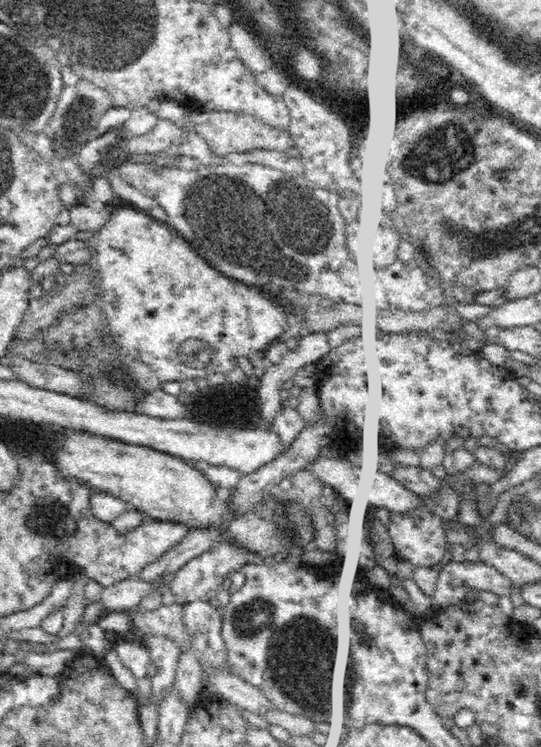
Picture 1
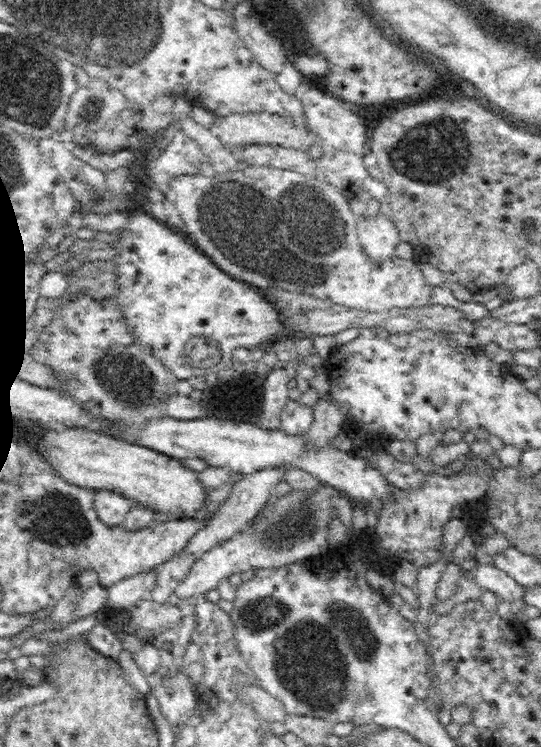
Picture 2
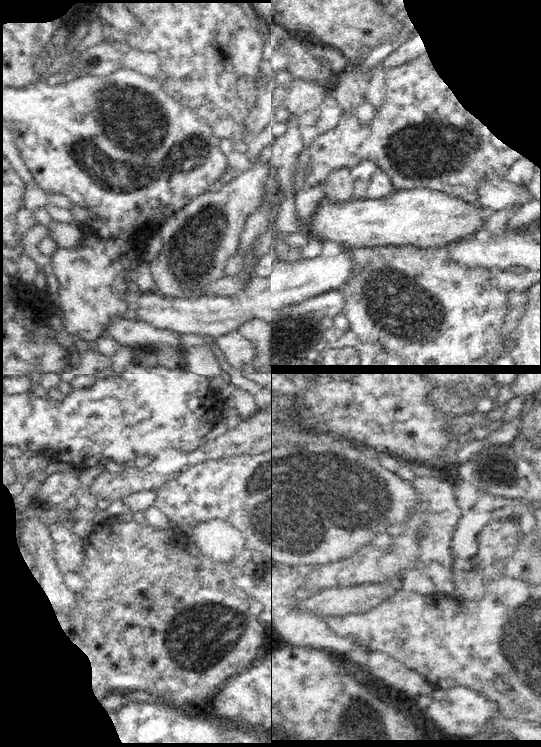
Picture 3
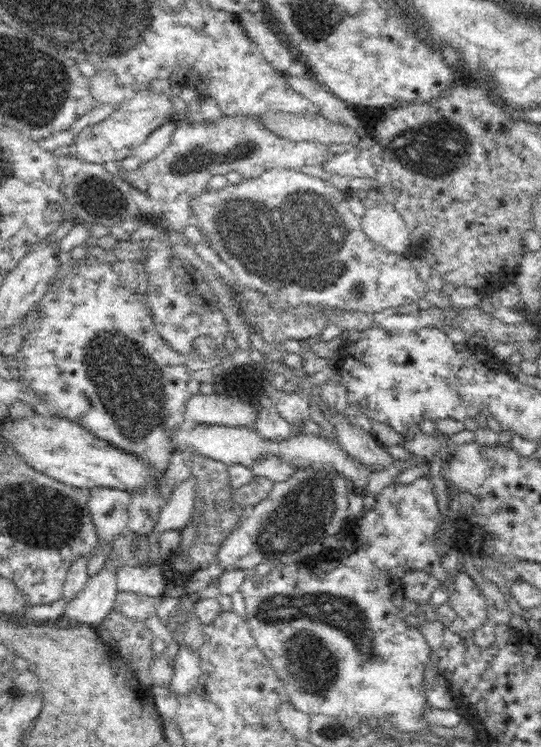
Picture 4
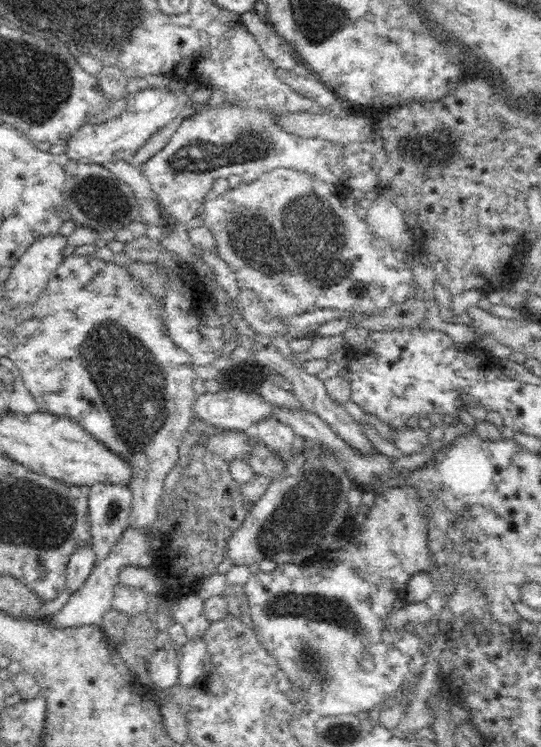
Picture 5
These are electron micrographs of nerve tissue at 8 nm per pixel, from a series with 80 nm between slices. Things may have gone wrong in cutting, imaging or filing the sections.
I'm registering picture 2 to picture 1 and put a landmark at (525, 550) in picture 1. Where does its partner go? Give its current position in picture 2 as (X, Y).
(521, 549)

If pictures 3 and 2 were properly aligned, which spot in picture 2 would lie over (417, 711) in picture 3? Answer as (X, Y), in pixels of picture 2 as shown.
(258, 0)

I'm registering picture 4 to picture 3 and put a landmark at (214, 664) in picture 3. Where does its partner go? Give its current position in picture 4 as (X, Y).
(431, 119)

